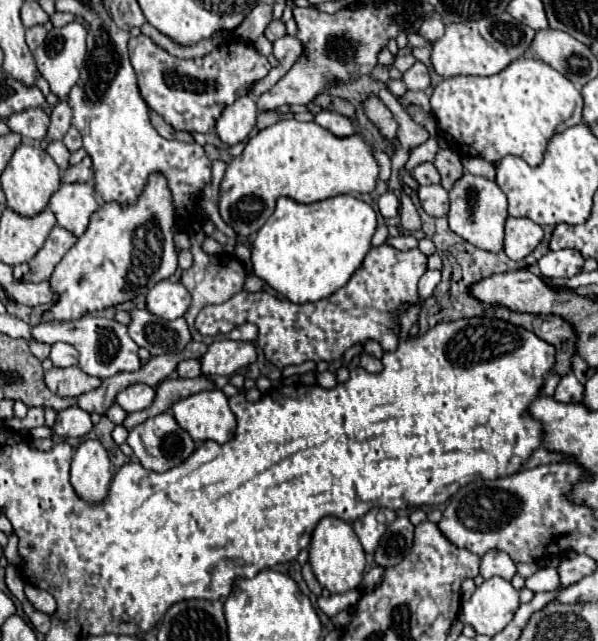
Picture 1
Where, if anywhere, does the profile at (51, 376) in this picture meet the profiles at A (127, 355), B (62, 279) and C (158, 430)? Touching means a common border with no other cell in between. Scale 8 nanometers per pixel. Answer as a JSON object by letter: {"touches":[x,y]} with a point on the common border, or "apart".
{"A":{"touches":[88,374]},"B":"apart","C":"apart"}

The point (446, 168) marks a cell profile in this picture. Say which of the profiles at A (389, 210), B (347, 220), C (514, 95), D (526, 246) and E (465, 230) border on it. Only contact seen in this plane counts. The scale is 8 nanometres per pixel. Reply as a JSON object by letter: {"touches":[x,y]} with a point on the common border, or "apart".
{"A":"apart","B":"apart","C":{"touches":[454,152]},"D":"apart","E":{"touches":[456,180]}}

